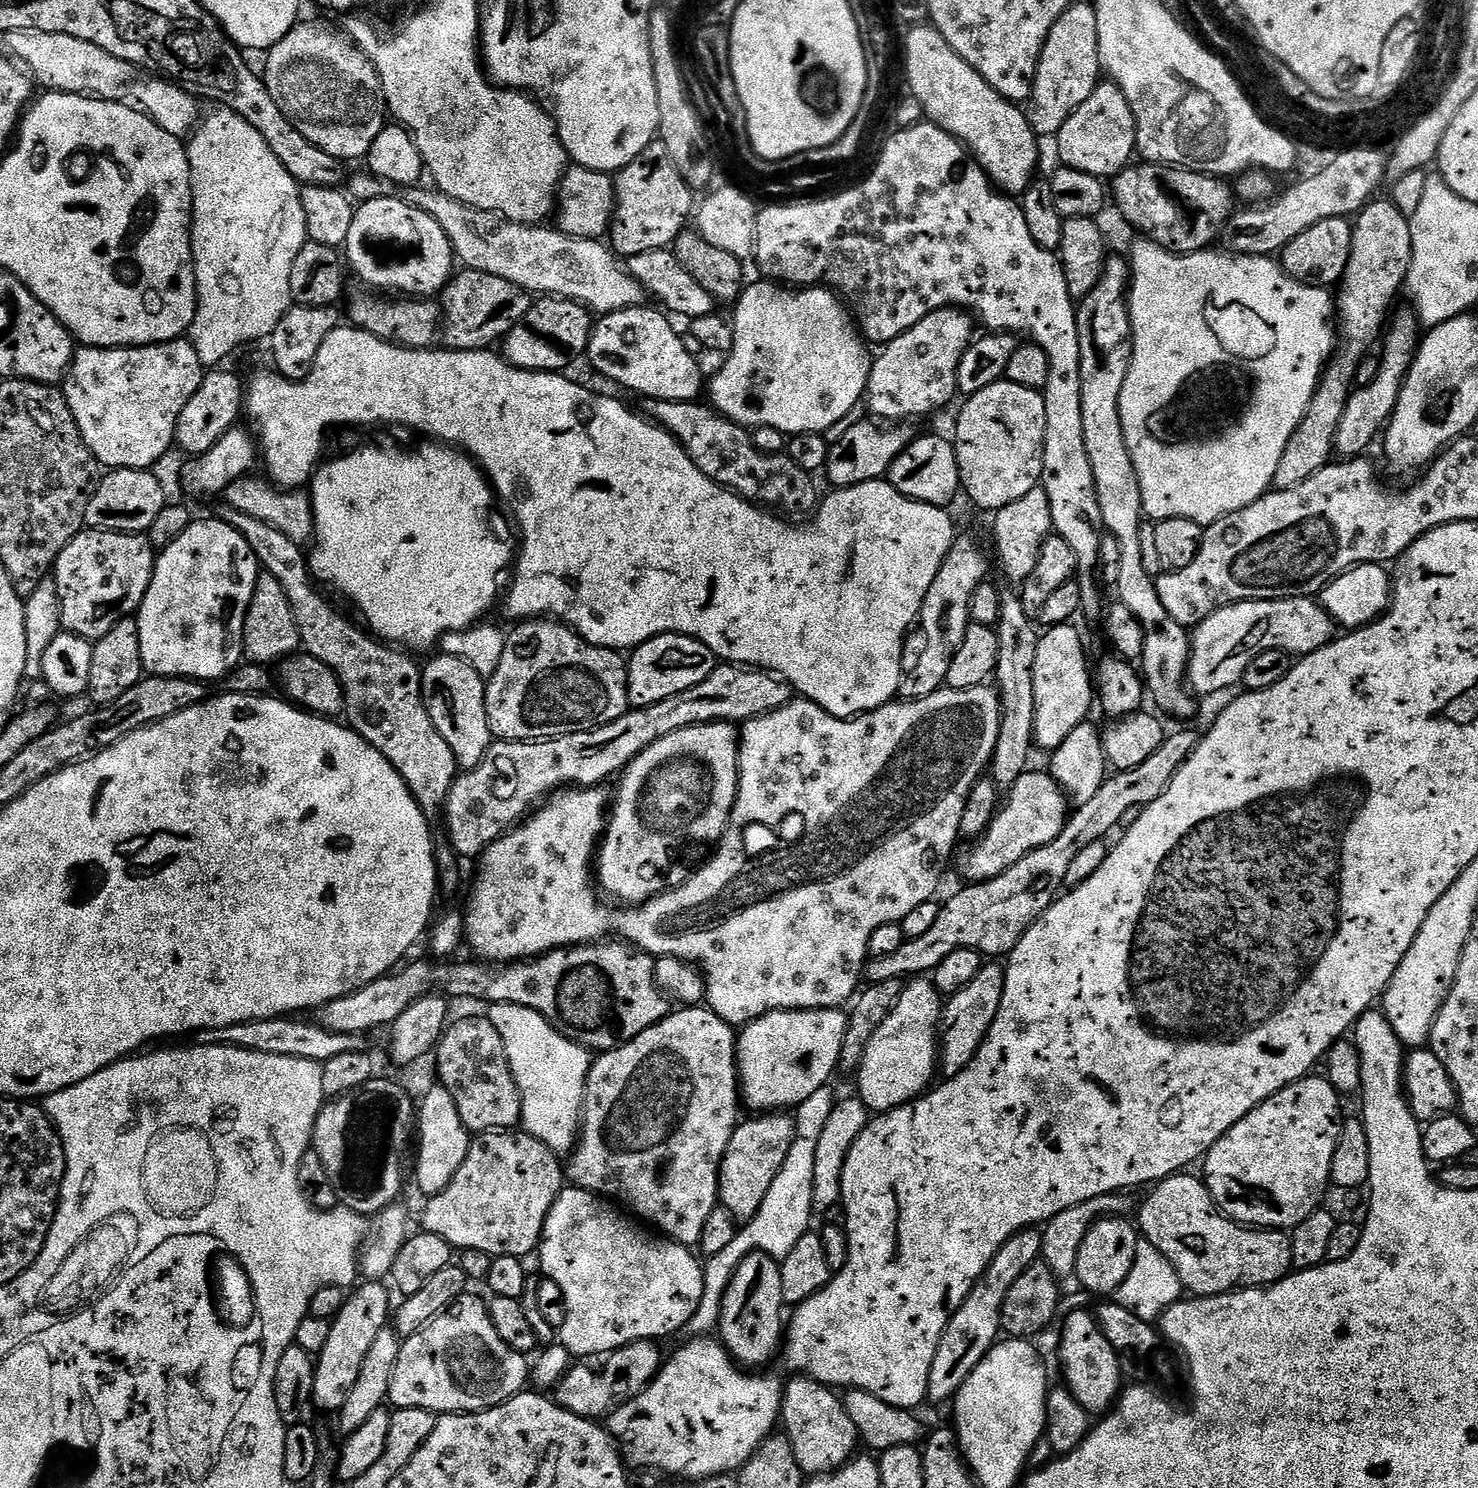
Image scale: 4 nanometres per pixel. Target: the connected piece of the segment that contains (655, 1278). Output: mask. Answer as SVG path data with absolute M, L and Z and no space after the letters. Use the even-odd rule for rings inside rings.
M565 1186L546 1218L544 1235L540 1237L539 1271L545 1277L548 1275L564 1295L564 1325L559 1325L558 1340L564 1345L565 1353L572 1355L573 1352L576 1358L613 1352L623 1344L656 1334L652 1332L678 1331L682 1328L682 1317L685 1315L680 1300L698 1302L704 1293L704 1266L699 1259L696 1261L697 1253L691 1247L651 1231L643 1232L635 1219L627 1220L620 1216L618 1209L608 1204L611 1203L597 1193ZM636 1300L652 1300L652 1304L636 1312Z

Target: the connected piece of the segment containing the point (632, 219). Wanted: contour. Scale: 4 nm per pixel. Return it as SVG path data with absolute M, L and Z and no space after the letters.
M653 142L619 172L615 173L616 209L612 212L610 247L617 257L646 254L646 250L658 250L675 245L681 232L694 212L693 189L682 178L678 166L670 158L670 150L659 142Z

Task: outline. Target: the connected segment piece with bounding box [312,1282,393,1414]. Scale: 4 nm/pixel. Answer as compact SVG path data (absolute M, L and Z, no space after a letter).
M384 1282L361 1283L345 1299L342 1310L332 1320L330 1339L316 1360L312 1403L317 1409L321 1408L322 1411L332 1414L339 1413L342 1402L346 1402L346 1394L354 1390L354 1381L362 1371L362 1362L366 1362L366 1353L370 1351L374 1337L390 1324L390 1309L393 1304L388 1297L387 1287L389 1288L389 1285Z

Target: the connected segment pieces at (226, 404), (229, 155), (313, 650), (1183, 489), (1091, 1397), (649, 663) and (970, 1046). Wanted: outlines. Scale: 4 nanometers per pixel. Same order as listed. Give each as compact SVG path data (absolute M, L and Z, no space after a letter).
M224 370L205 371L202 378L202 386L194 390L194 398L182 406L182 414L176 423L176 444L187 455L199 458L205 452L209 452L230 429L237 427L239 418L242 416L246 384L239 380L232 372L220 372Z
M216 106L213 109L213 112L205 118L204 124L195 125L186 144L192 175L192 257L196 267L196 313L190 329L190 339L194 350L198 350L198 358L205 366L223 365L220 363L231 352L238 351L243 344L248 344L251 340L267 341L271 337L274 326L278 326L278 322L282 322L288 309L293 307L290 294L290 270L294 267L294 258L298 258L298 250L302 250L302 246L309 243L306 213L302 211L300 197L301 185L296 183L295 178L286 170L286 166L282 166L282 162L274 158L274 150L266 146L266 138L262 138L262 134L258 134L258 130L250 126L250 122L246 122L238 113L226 107Z
M227 506L221 509L221 512L218 512L219 519L234 530L238 530L238 534L242 534L246 542L250 542L250 550L254 550L256 562L261 569L278 578L278 582L282 582L282 590L286 590L286 598L290 602L294 622L298 622L298 634L303 651L307 655L318 658L318 662L326 662L326 666L330 666L339 678L344 691L347 723L363 740L370 742L374 750L381 752L392 763L394 770L398 770L398 774L406 782L410 794L418 802L429 825L436 826L436 823L439 825L444 819L444 803L450 794L450 786L454 786L458 775L458 765L454 758L454 750L450 750L446 738L438 734L424 705L420 681L421 665L419 663L416 665L408 657L411 655L407 651L369 634L363 627L355 628L342 613L335 612L331 602L324 600L323 594L319 592L321 589L314 583L314 577L308 567L308 556L301 545L290 542L290 538L274 530L274 526L266 526L266 522L258 522L258 518L250 518L250 514L242 514L242 510L234 510Z
M1140 238L1130 255L1128 317L1132 323L1132 365L1122 386L1120 413L1126 446L1130 446L1130 458L1134 458L1134 470L1138 470L1138 482L1142 486L1144 514L1152 522L1166 518L1190 518L1207 526L1223 516L1250 506L1269 491L1274 470L1278 470L1278 462L1282 462L1282 450L1286 450L1290 434L1298 430L1312 396L1320 385L1320 375L1332 359L1338 344L1336 302L1329 289L1315 288L1295 280L1293 276L1287 276L1272 256L1241 256L1227 250L1216 251L1181 254L1166 250L1150 239Z
M1091 1311L1072 1312L1065 1318L1064 1329L1060 1332L1060 1368L1064 1371L1063 1383L1068 1392L1074 1394L1078 1406L1082 1406L1089 1414L1107 1413L1122 1392L1120 1367L1120 1357L1110 1342L1106 1342L1104 1331Z
M661 632L644 644L639 644L631 653L628 665L628 702L632 708L645 708L654 702L662 702L662 698L674 698L674 694L682 694L690 690L690 686L698 686L698 682L710 678L716 669L718 658L700 640L689 636L679 636L676 632Z
M988 962L978 970L970 986L958 990L942 1008L942 1039L938 1044L938 1068L945 1077L956 1076L976 1057L976 1049L1002 1006L1004 993L1004 968L999 963Z

